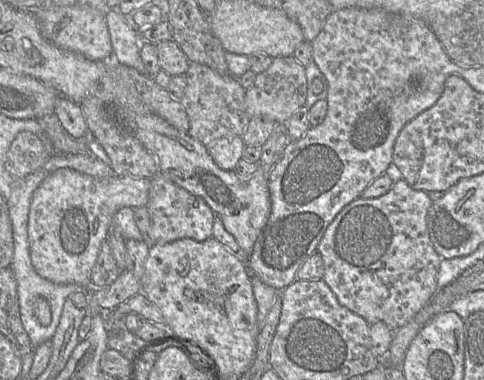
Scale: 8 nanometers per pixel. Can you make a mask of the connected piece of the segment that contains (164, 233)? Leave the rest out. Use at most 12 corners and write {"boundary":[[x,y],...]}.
{"boundary":[[160,173],[145,206],[150,246],[212,237],[213,210]]}

